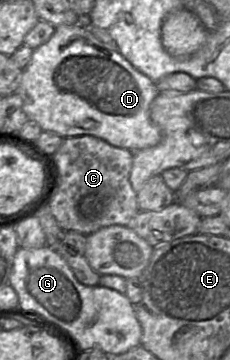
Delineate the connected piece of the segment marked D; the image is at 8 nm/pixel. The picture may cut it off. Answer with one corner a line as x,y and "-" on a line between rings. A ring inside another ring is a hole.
61,24
55,27
52,37
46,43
34,49
30,63
23,70
17,93
23,99
23,110
29,120
37,122
43,131
57,133
63,138
90,135
100,138
115,147
125,148
133,152
156,146
162,139
160,129
150,118
151,103
159,94
154,82
135,69
131,63
122,56
119,50
114,51
108,48
104,43
95,38
91,32
78,24

